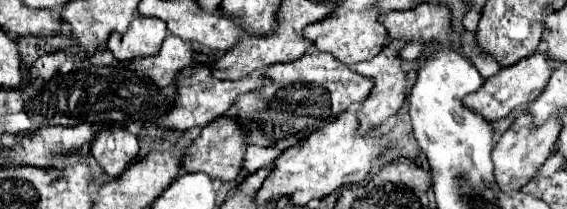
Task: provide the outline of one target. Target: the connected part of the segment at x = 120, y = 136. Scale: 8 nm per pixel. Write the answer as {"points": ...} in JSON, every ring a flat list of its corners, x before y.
{"points":[[106,126,94,134,90,152,110,176,120,176,124,168,138,156,138,140,126,128]]}

